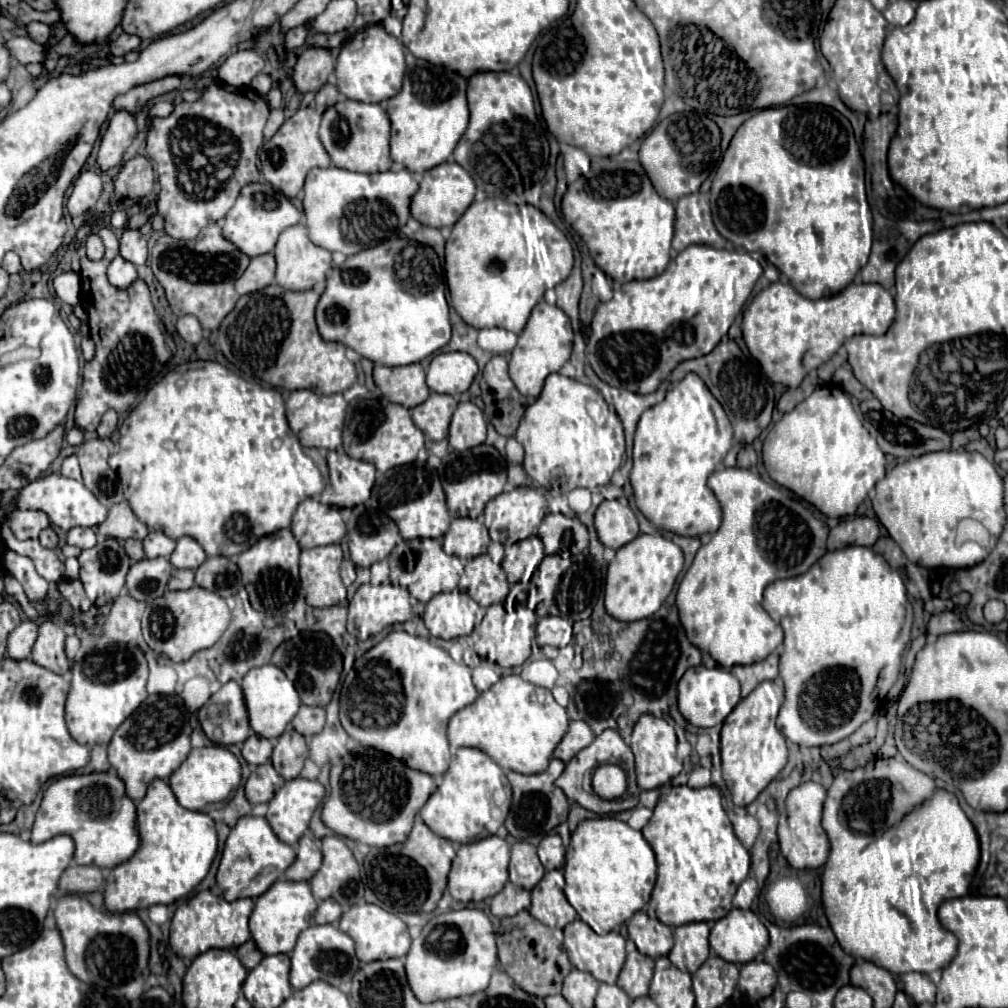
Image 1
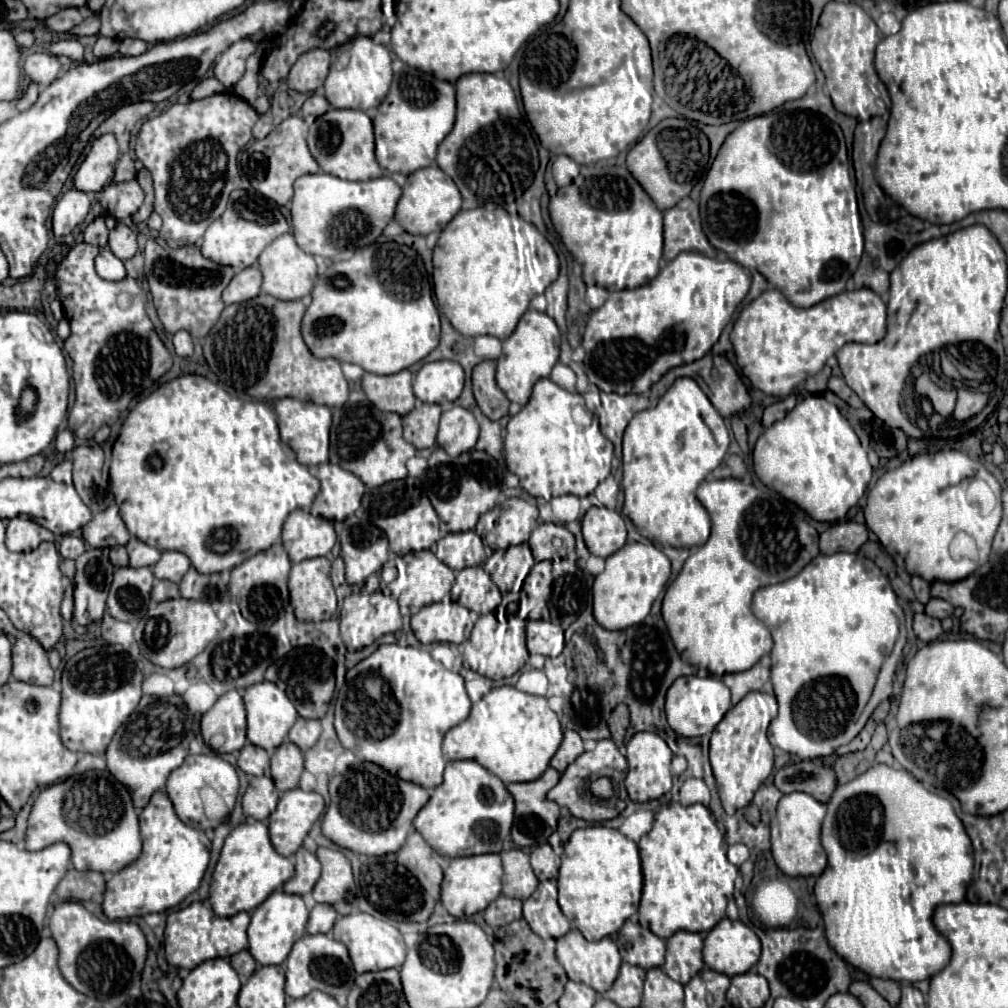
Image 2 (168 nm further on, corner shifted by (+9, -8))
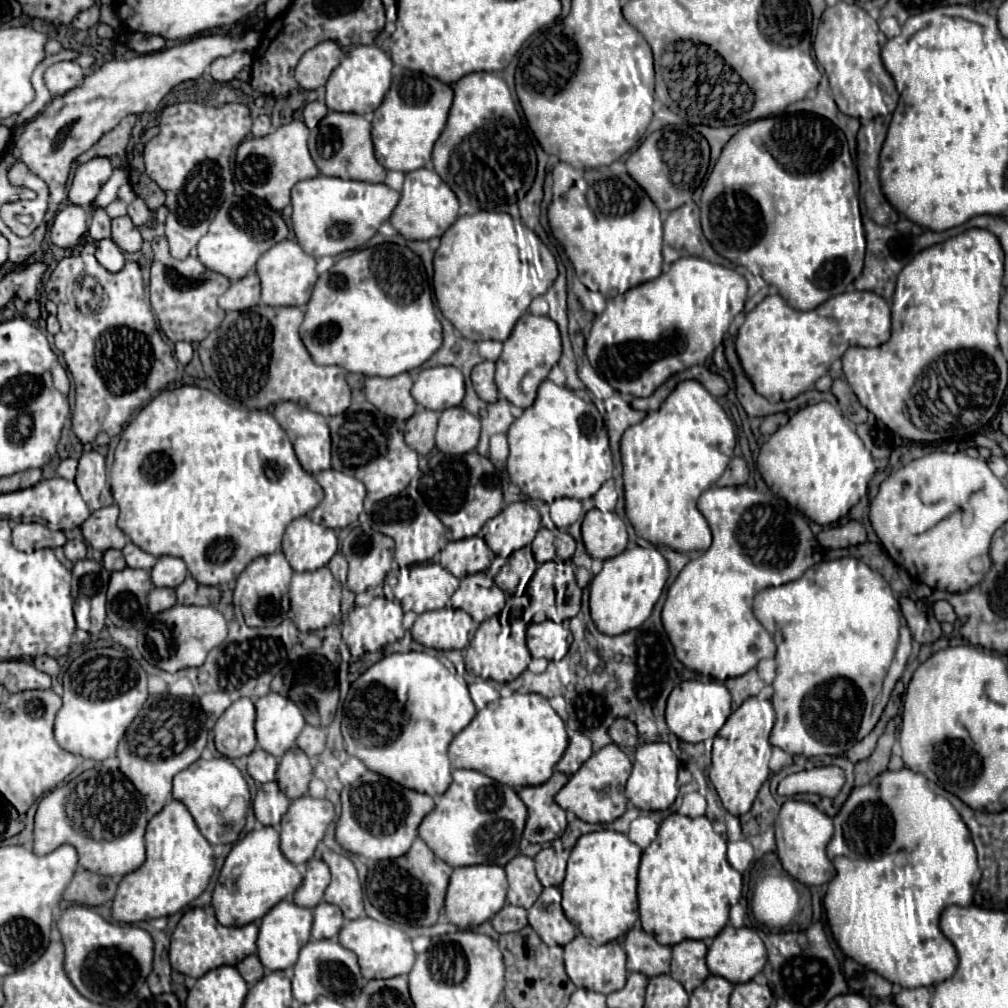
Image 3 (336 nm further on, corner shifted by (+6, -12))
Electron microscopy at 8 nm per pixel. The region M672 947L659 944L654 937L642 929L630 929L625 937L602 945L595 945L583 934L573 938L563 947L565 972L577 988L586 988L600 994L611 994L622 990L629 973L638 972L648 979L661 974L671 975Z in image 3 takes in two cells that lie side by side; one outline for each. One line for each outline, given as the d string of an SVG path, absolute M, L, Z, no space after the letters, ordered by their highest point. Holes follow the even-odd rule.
M630 929L621 940L629 973L638 972L648 979L671 975L672 947L659 944L642 929Z
M578 933L576 938L563 947L563 959L565 972L577 988L586 988L607 996L611 992L622 990L626 985L629 976L627 956L619 938L606 944L595 945L583 934Z

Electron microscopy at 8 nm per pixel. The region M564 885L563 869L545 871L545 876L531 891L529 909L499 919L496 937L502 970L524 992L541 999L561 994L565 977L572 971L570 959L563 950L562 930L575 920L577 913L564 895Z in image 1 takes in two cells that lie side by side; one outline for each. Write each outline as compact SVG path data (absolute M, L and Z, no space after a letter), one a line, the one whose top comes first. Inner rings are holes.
M563 869L549 870L531 891L530 915L553 929L563 930L577 917L564 895L564 885Z
M529 909L501 918L499 923L497 954L502 970L519 988L537 998L561 994L565 977L572 971L570 959L563 950L563 931L545 926L530 915Z

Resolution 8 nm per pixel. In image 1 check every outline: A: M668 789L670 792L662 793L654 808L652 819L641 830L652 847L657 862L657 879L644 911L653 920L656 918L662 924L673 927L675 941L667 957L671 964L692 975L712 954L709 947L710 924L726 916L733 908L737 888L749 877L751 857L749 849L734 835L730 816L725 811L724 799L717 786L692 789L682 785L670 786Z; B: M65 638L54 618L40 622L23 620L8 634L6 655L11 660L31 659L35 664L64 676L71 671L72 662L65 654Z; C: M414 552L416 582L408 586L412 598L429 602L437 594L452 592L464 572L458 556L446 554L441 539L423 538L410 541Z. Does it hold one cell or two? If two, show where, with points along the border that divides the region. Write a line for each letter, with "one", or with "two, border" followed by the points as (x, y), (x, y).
A: two, border (709, 924), (706, 921), (697, 920), (680, 924), (674, 929)
B: two, border (39, 622), (35, 641), (30, 652), (31, 658)
C: one

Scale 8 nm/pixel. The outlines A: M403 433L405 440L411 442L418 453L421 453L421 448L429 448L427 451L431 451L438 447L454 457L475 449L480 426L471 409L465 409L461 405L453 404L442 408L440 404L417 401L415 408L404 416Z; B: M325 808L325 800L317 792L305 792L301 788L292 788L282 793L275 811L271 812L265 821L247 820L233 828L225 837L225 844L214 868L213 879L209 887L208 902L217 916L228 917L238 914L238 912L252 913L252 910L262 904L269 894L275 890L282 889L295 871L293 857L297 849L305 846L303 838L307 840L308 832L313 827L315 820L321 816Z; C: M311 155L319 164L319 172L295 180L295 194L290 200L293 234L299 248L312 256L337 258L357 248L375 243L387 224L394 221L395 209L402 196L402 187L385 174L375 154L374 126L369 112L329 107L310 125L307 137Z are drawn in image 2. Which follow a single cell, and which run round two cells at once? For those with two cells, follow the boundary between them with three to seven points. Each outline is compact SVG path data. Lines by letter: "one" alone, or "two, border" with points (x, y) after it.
A: two, border (444, 408), (440, 414), (437, 426), (436, 446)
B: two, border (265, 821), (270, 843), (279, 853), (292, 858)
C: two, border (319, 165), (324, 171), (349, 180), (373, 179), (384, 174)

